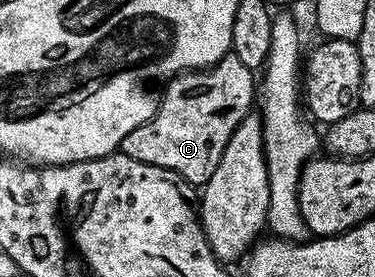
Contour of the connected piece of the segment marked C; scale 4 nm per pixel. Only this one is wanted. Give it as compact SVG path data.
M231 53L212 67L189 69L168 80L152 118L134 133L126 133L119 150L134 161L170 169L189 185L202 185L218 169L230 133L253 110L257 91L253 71Z

